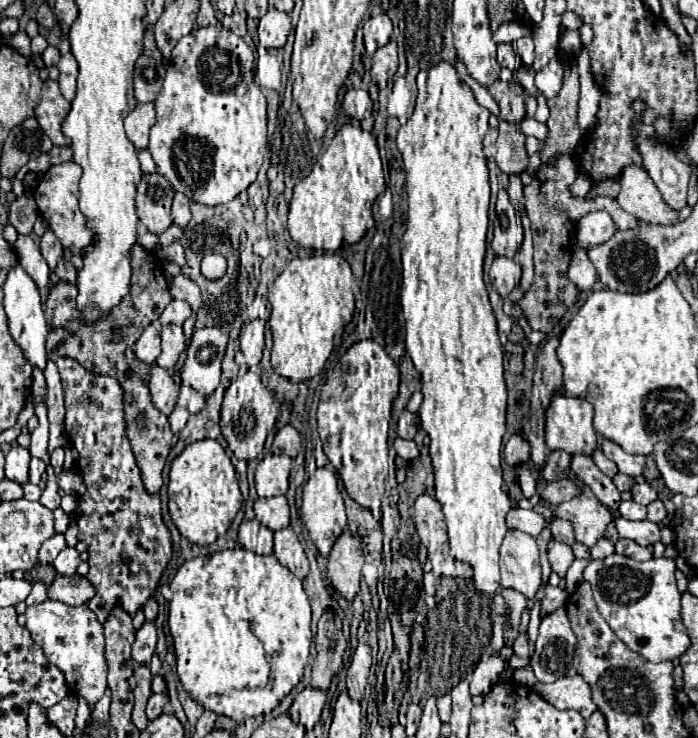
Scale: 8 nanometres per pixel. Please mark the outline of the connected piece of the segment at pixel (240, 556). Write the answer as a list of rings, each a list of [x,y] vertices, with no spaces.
[[[242,547],[186,561],[172,583],[168,629],[174,639],[178,677],[186,693],[204,709],[234,721],[270,713],[302,679],[310,659],[311,605],[302,581],[284,569],[274,555],[248,553]]]

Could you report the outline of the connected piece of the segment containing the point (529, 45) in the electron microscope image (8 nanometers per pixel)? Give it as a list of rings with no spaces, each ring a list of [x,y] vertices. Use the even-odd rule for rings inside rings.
[[[522,37],[522,39],[518,39],[516,41],[516,53],[522,57],[522,61],[524,61],[524,65],[532,65],[532,61],[534,61],[534,41],[532,41],[532,37]]]

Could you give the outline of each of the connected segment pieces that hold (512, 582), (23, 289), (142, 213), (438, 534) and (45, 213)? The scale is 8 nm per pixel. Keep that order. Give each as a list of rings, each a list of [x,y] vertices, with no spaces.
[[[510,529],[504,537],[504,543],[500,547],[500,583],[504,589],[514,589],[522,593],[526,599],[534,599],[538,587],[540,587],[540,557],[538,557],[538,545],[536,539],[524,531]]]
[[[20,261],[8,271],[8,277],[4,281],[4,309],[8,315],[8,323],[10,323],[10,331],[14,341],[24,349],[24,355],[28,357],[28,361],[40,369],[46,367],[46,335],[48,335],[48,325],[44,319],[44,311],[42,311],[42,301],[40,301],[40,293],[36,283],[32,281],[32,277],[22,269]]]
[[[160,173],[142,175],[136,193],[136,215],[150,233],[160,235],[172,225],[172,217],[170,217],[172,197],[174,197],[174,189],[164,175]]]
[[[424,493],[416,499],[414,523],[416,523],[416,531],[422,539],[422,543],[428,549],[428,559],[432,563],[432,571],[436,577],[442,577],[442,575],[468,577],[468,575],[472,575],[470,565],[460,563],[450,555],[444,513],[434,495]]]
[[[66,161],[60,165],[52,165],[40,179],[36,187],[36,205],[54,235],[60,239],[62,247],[68,249],[72,255],[84,255],[86,247],[94,243],[94,233],[90,227],[86,227],[88,219],[78,207],[78,183],[80,183],[82,169],[74,161]]]

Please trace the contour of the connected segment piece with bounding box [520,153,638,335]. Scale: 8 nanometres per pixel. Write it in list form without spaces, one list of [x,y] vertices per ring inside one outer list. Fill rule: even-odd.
[[[562,153],[556,155],[550,163],[542,163],[540,169],[534,173],[532,183],[524,187],[524,197],[526,197],[526,211],[532,221],[532,231],[534,231],[534,281],[526,295],[520,301],[520,307],[524,311],[524,317],[528,319],[530,327],[534,331],[542,331],[546,335],[554,333],[554,329],[560,325],[562,317],[570,311],[570,307],[576,303],[578,289],[576,285],[568,279],[568,263],[570,263],[570,235],[568,231],[576,227],[578,219],[590,211],[606,211],[610,213],[616,229],[626,231],[632,229],[638,219],[630,213],[626,213],[622,207],[618,207],[616,199],[612,197],[574,197],[570,193],[572,183],[576,181],[578,165],[576,161]]]

